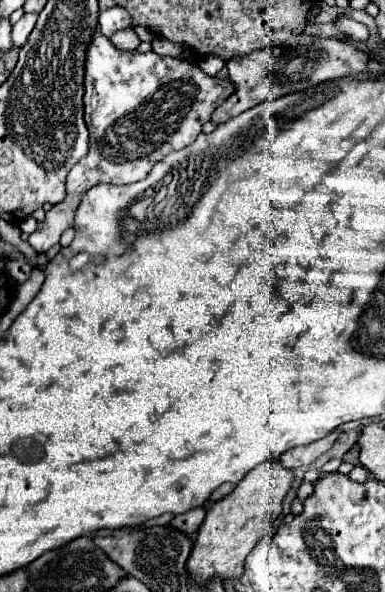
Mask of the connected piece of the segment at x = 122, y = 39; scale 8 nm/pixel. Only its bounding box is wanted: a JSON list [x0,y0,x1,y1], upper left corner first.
[112,30,140,52]

